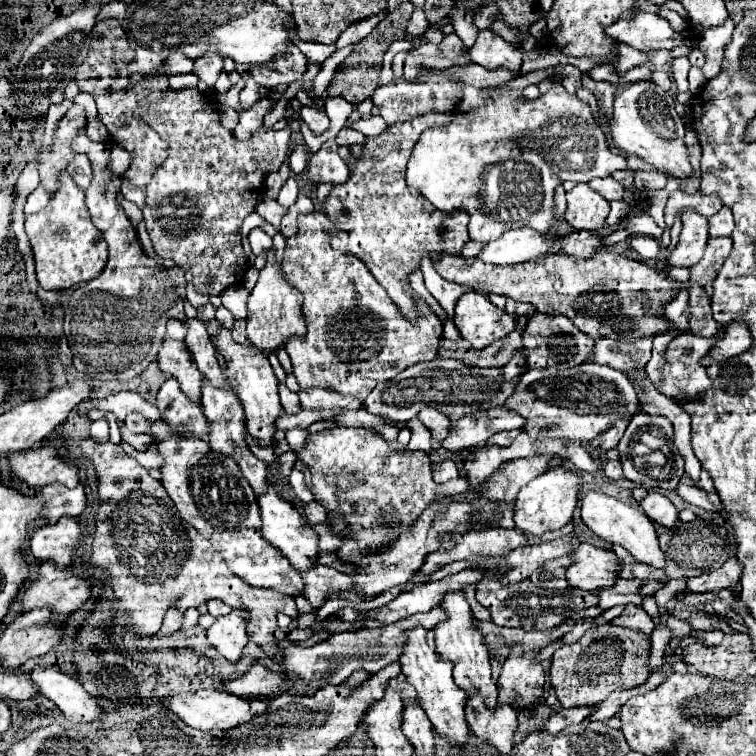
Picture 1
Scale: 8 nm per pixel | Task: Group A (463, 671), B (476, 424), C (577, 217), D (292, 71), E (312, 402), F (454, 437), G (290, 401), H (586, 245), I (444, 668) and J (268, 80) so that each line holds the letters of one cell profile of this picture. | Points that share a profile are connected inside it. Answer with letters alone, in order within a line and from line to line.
A
B F
C
D J
E
G
H
I

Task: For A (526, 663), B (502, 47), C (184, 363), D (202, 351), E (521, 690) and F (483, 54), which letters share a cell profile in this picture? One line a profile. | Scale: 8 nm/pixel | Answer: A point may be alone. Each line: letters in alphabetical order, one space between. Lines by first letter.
A E
B F
C
D

